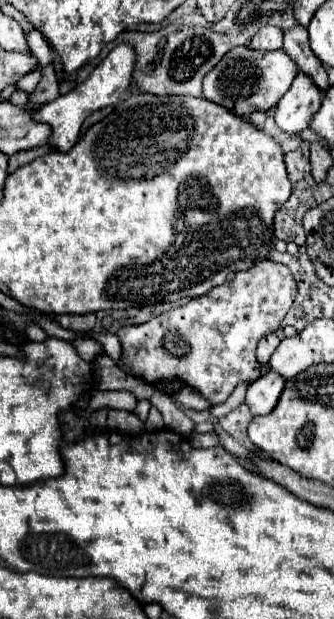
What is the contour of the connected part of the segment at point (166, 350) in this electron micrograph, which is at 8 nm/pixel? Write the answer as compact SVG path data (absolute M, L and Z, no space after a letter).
M264 258L246 272L232 272L222 286L216 286L210 292L190 300L186 306L164 312L144 324L120 328L118 338L122 342L122 360L150 384L166 378L180 378L212 404L222 404L238 384L246 380L254 382L262 374L262 368L256 362L256 344L262 336L282 328L282 320L296 294L298 284L292 272L284 264Z

